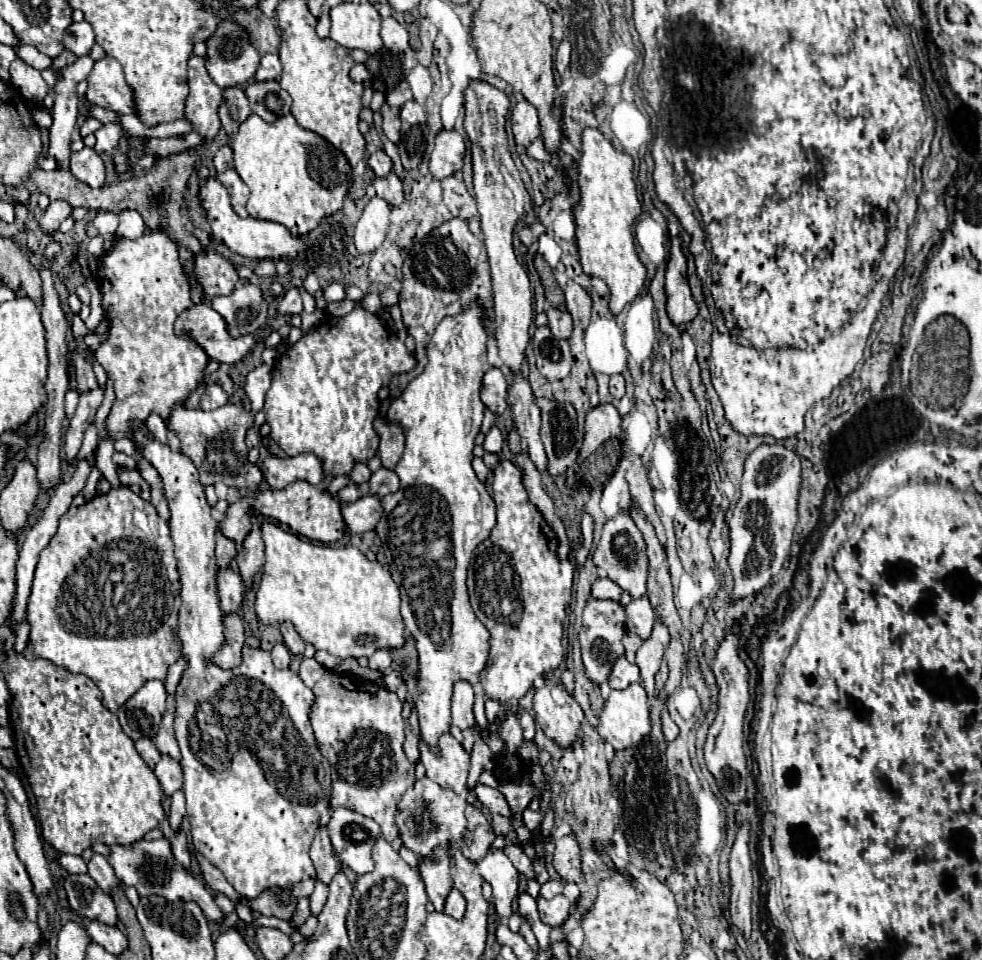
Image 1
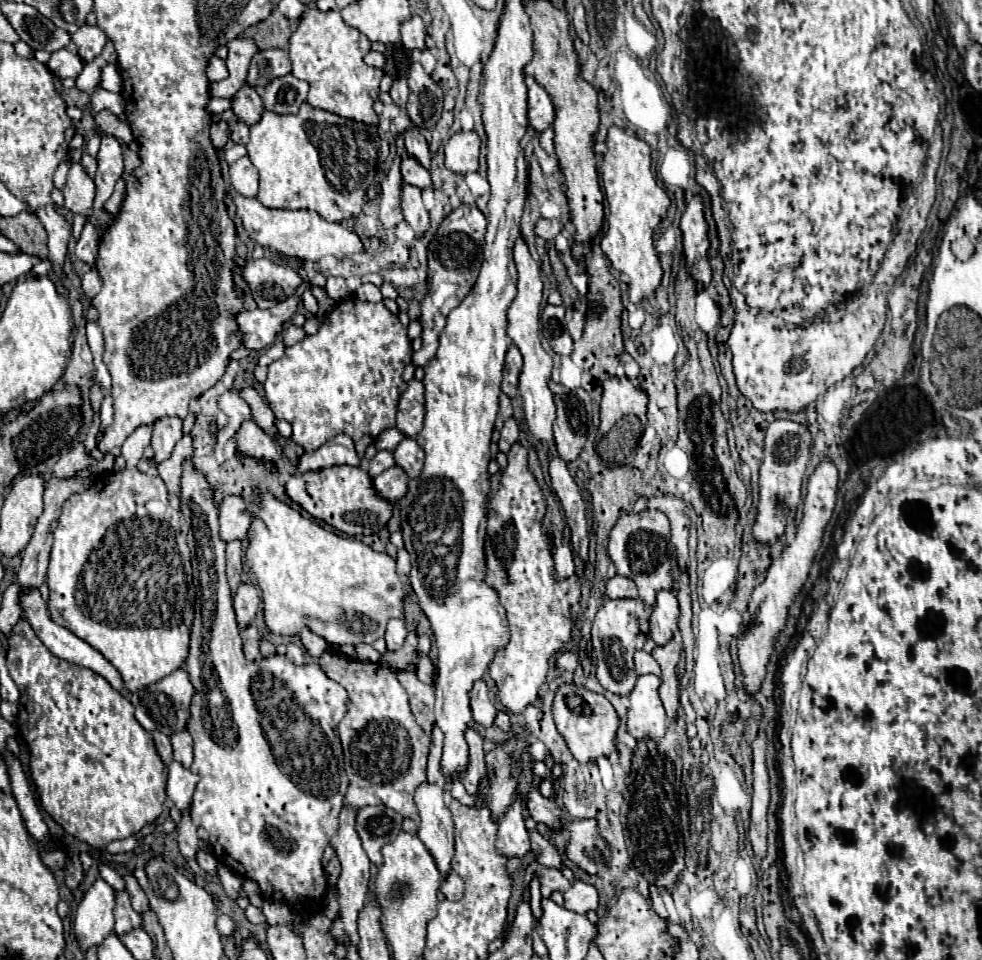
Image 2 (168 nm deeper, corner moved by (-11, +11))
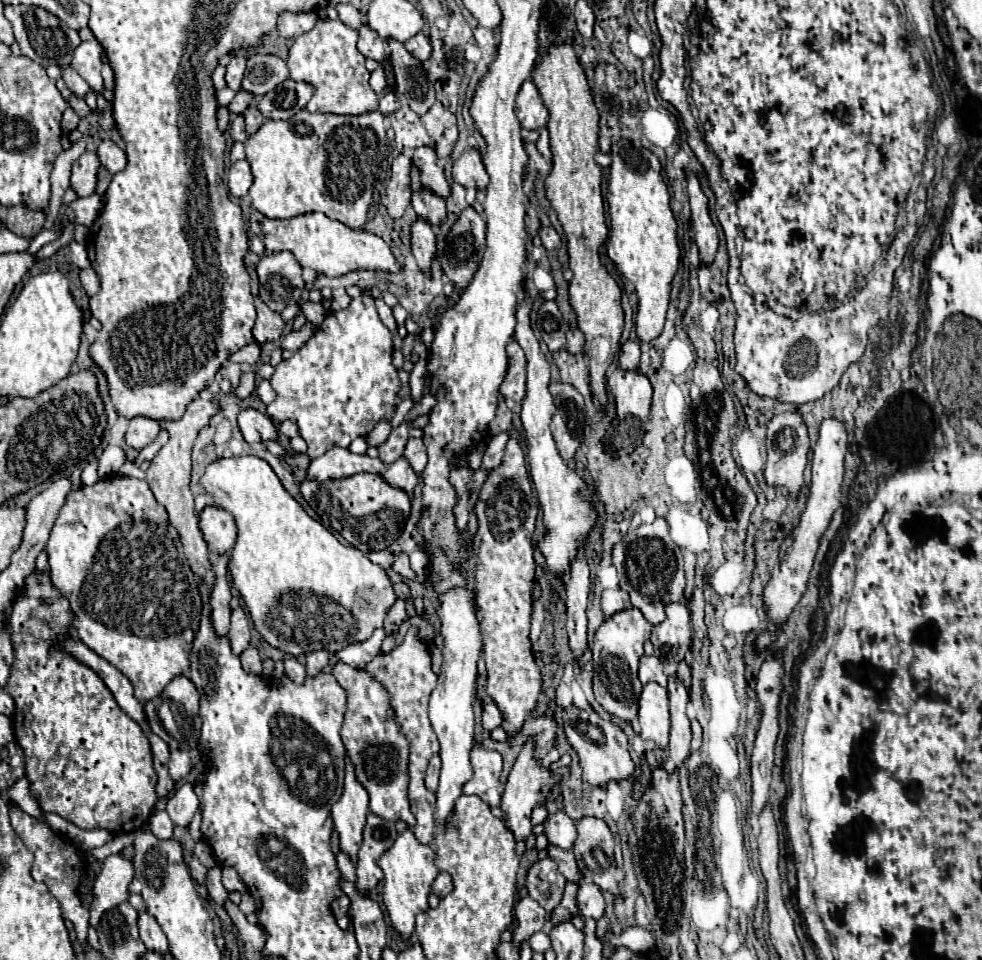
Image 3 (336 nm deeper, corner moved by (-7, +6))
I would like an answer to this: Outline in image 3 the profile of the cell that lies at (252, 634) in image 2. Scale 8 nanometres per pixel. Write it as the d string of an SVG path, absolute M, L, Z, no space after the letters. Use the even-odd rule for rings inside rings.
M249 645L239 657L241 657L241 665L243 665L243 669L245 669L247 673L261 675L261 671L263 671L263 667L261 667L261 657L259 657L259 653L257 653L255 647Z

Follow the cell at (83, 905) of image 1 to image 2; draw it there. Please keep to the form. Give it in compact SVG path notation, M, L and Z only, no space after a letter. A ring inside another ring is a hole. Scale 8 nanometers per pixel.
M117 892L117 904L115 904L115 934L127 934L131 930L141 928L143 918L141 914L137 914L131 906L131 900L127 896L127 892Z

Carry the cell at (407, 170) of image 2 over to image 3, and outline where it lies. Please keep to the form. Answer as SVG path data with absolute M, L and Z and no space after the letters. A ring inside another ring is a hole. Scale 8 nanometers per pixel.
M421 187L419 191L411 193L411 207L431 225L439 225L447 217L445 199L427 187Z

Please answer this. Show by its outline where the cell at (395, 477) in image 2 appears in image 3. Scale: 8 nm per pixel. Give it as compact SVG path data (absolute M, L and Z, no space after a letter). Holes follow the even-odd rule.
M399 457L399 461L391 463L387 467L387 471L383 473L383 479L397 489L403 489L407 493L413 491L413 487L417 485L417 473L407 465L407 461L403 457Z

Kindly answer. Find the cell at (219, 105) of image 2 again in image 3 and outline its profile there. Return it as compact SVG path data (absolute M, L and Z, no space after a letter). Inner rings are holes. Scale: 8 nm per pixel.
M251 55L247 59L247 71L241 89L247 93L253 93L255 97L261 97L269 91L273 91L277 85L281 85L289 77L287 65L283 59L275 55Z

